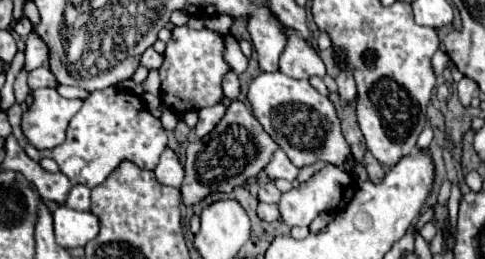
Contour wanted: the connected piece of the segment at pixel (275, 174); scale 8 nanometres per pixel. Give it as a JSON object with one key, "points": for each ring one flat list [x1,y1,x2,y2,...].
{"points":[[277,149,271,163,265,167,265,173,269,175,269,179,287,179,287,181,295,181,299,169,287,159,287,155]]}

